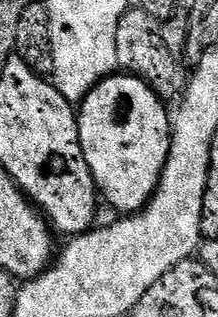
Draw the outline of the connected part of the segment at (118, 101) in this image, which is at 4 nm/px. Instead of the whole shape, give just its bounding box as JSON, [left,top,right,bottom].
[76,72,164,212]

